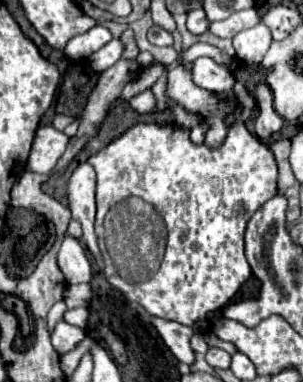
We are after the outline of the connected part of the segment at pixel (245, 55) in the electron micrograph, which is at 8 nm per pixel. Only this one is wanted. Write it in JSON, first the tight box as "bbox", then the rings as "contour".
{"bbox":[234,23,272,65],"contour":[[[258,23],[256,27],[244,29],[234,37],[236,57],[248,65],[260,65],[270,43],[272,43],[270,29],[264,23]]]}

